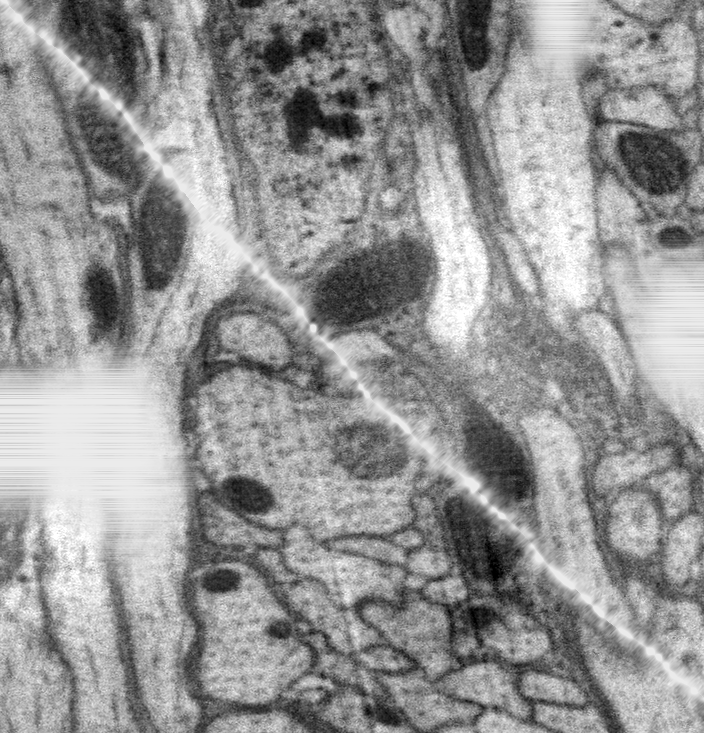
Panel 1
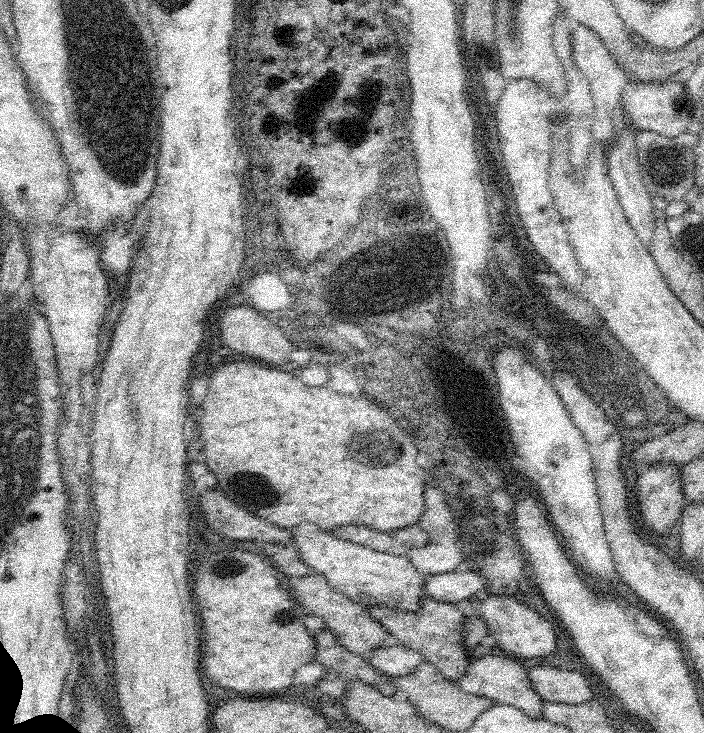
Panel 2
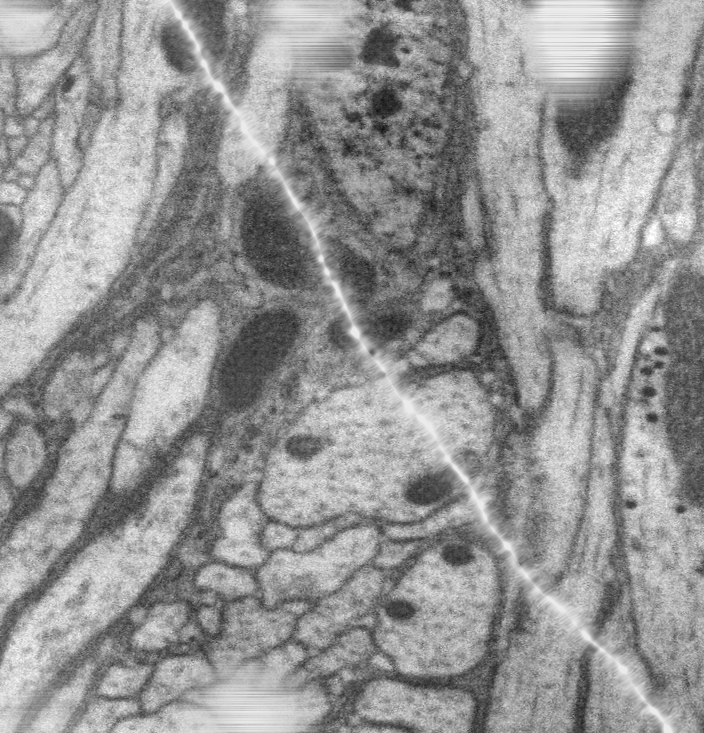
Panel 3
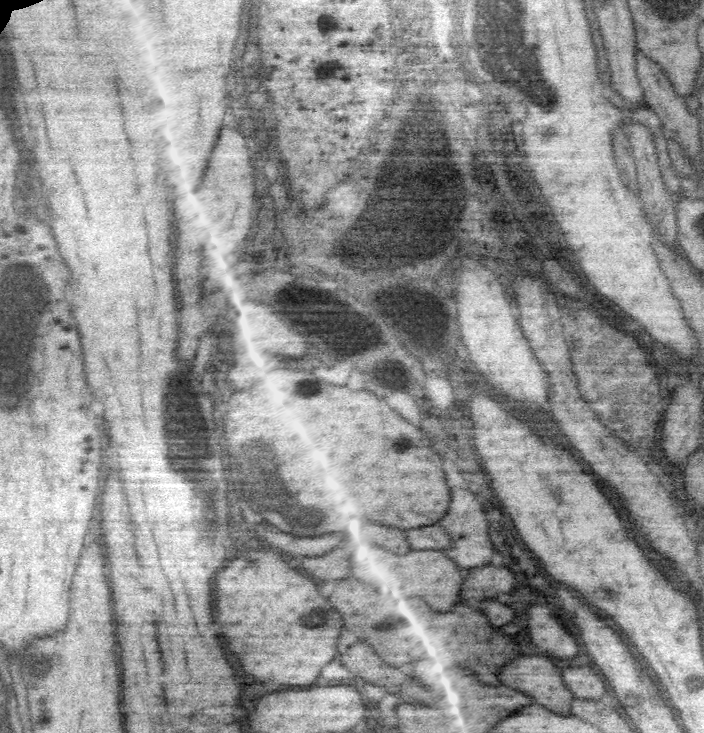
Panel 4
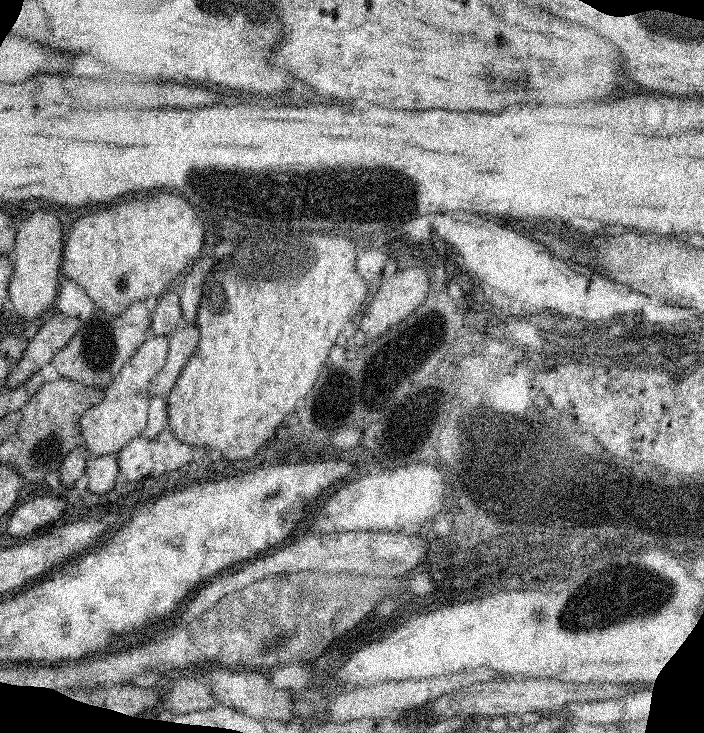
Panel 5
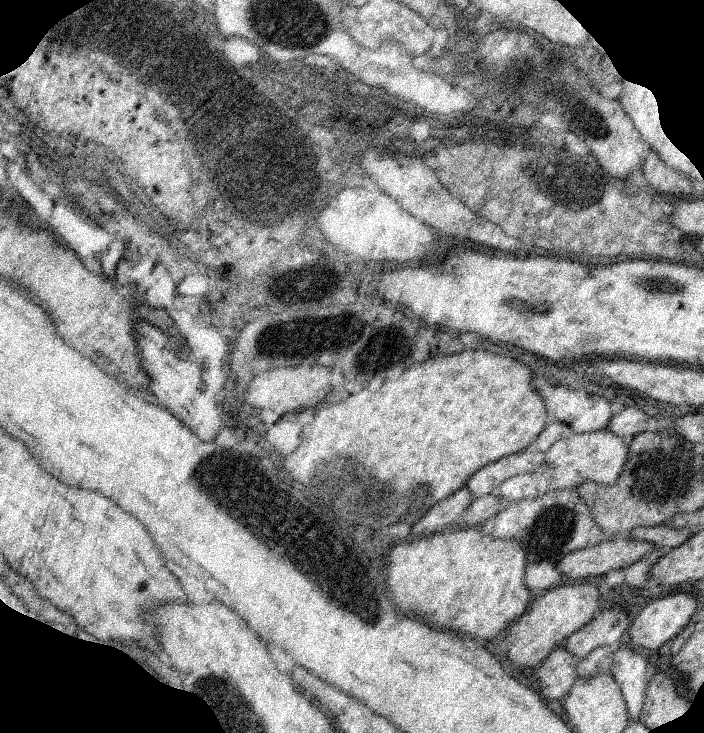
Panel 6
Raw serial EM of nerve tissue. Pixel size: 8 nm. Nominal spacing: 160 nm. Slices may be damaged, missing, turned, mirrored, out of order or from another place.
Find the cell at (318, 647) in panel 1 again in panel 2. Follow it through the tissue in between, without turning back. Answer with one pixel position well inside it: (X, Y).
(352, 667)

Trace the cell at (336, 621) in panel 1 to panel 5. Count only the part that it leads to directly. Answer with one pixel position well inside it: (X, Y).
(95, 354)

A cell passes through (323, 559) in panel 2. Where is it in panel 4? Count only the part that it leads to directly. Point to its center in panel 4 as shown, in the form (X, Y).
(431, 574)

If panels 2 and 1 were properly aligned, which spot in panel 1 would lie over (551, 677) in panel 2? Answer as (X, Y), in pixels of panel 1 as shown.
(557, 684)

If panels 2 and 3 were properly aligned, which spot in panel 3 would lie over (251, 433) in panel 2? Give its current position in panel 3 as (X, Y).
(455, 441)

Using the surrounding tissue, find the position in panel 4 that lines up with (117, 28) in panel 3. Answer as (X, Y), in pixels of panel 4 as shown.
(578, 28)

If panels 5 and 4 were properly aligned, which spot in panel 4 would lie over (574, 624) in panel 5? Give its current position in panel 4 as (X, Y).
(552, 87)

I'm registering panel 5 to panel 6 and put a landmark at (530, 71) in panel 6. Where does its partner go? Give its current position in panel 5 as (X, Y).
(385, 710)

